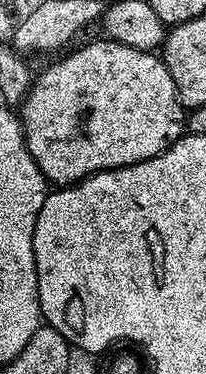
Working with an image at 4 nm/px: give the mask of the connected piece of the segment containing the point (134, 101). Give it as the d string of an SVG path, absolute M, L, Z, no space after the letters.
M103 42L88 43L77 51L69 50L60 57L65 59L50 64L41 75L39 72L32 80L28 96L18 108L30 157L34 157L49 184L71 185L98 171L118 169L158 157L158 153L185 134L186 111L163 58L151 51L130 49L130 45Z

